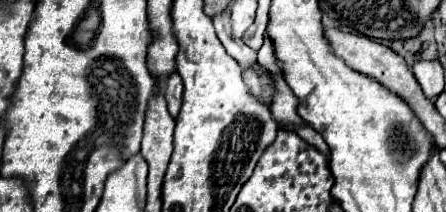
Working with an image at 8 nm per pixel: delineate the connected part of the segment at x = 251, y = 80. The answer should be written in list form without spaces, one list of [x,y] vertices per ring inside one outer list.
[[[256,64],[256,66],[248,66],[242,68],[242,80],[248,86],[248,92],[260,100],[262,104],[270,106],[272,98],[276,94],[276,86],[274,86],[274,74],[268,72],[264,66]]]

